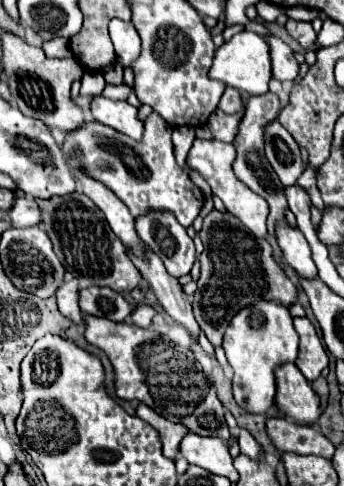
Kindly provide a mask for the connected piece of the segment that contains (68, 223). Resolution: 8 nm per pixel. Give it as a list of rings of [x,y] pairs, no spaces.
[[[82,192],[38,200],[38,206],[42,210],[40,226],[50,236],[56,256],[60,258],[66,272],[70,272],[80,284],[108,286],[116,292],[132,292],[142,282],[142,276],[128,258],[120,238],[110,230],[108,222],[104,222],[104,214],[100,214],[94,202]]]

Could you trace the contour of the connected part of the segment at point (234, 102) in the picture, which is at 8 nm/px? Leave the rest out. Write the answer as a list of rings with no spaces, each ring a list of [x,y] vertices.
[[[226,88],[226,92],[222,94],[220,98],[220,104],[218,104],[220,110],[224,110],[226,114],[234,114],[234,112],[240,112],[244,106],[242,106],[242,100],[240,100],[240,92],[236,88]]]

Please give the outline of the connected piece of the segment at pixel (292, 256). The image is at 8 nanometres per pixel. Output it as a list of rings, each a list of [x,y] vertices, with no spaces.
[[[286,220],[276,222],[276,240],[278,240],[278,246],[282,248],[284,260],[296,270],[298,276],[302,276],[302,278],[318,276],[310,246],[298,228],[290,226]]]

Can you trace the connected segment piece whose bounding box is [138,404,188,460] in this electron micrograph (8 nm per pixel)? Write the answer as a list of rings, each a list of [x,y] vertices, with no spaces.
[[[140,404],[140,406],[138,406],[138,416],[140,416],[144,422],[148,422],[150,426],[154,426],[154,428],[158,430],[166,458],[176,460],[180,442],[182,442],[184,434],[188,434],[188,430],[186,430],[182,424],[172,424],[170,420],[162,418],[160,414],[156,414],[156,412],[154,412],[152,408],[148,408],[146,404]]]

